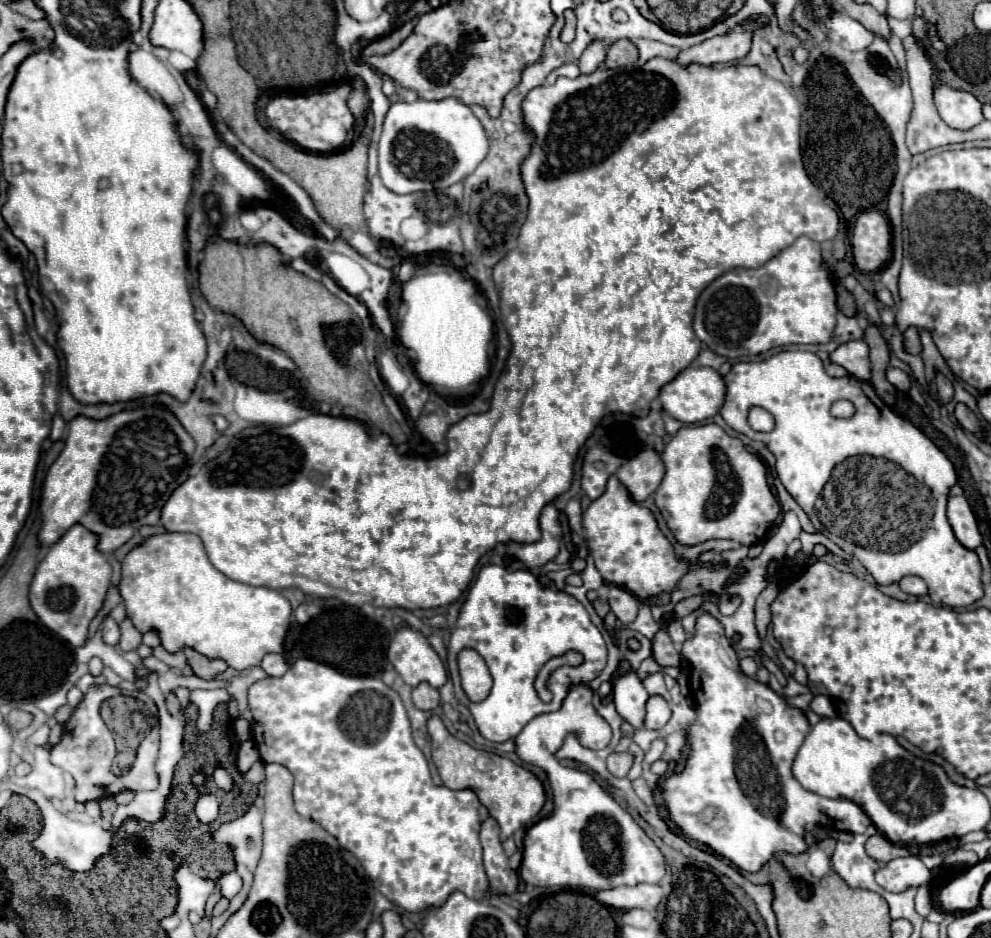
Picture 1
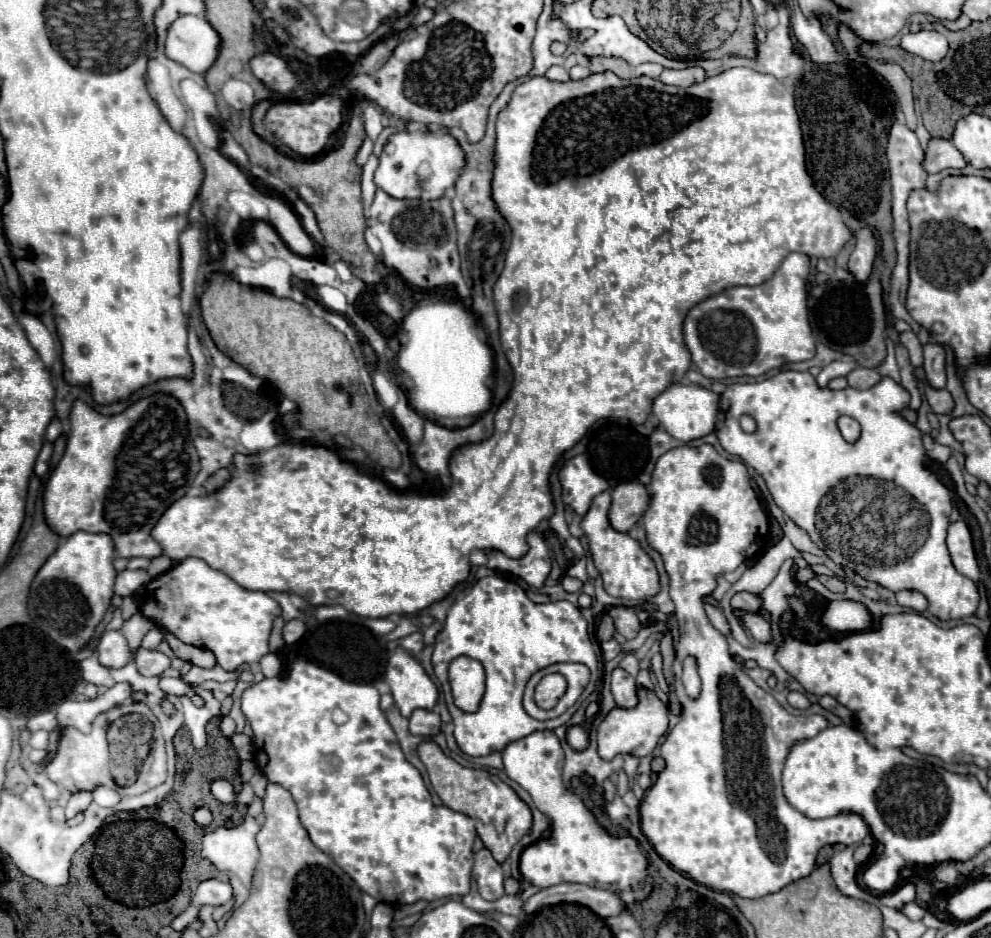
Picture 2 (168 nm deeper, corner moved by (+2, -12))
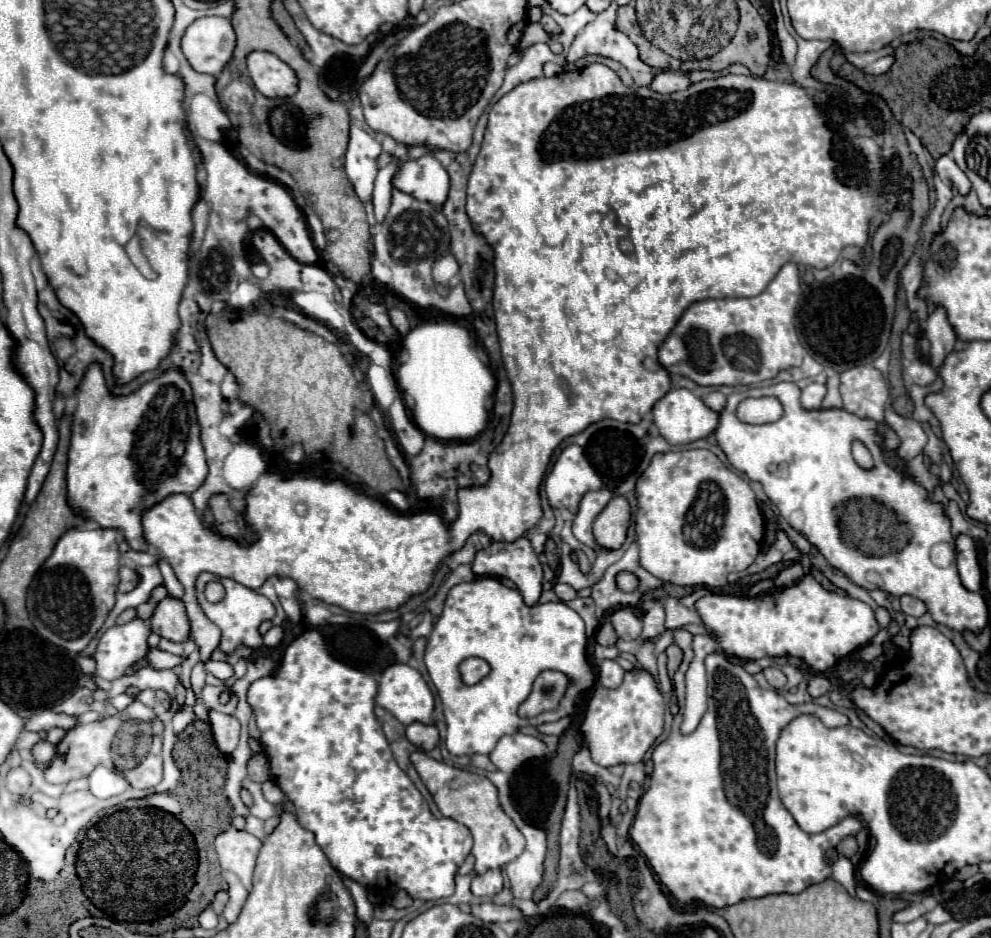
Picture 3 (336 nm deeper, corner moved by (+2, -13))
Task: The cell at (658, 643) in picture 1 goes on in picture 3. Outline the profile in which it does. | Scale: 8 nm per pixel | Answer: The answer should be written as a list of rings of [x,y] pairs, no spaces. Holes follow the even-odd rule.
[[[671,645],[671,647],[667,647],[667,657],[669,657],[669,661],[667,661],[667,669],[669,669],[669,675],[673,675],[675,671],[677,671],[677,667],[679,667],[679,663],[681,663],[681,659],[683,659],[683,651],[677,647],[677,645]]]

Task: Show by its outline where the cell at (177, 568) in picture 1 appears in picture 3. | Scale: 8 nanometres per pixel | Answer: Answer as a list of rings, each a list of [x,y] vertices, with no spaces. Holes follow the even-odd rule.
[[[201,573],[199,579],[197,579],[197,599],[199,599],[199,605],[201,609],[205,611],[205,615],[221,629],[221,651],[225,653],[231,653],[237,645],[249,645],[249,647],[261,647],[263,645],[263,637],[259,635],[259,623],[261,621],[267,621],[275,615],[275,607],[271,605],[271,601],[259,593],[255,593],[253,589],[249,587],[243,587],[241,583],[233,581],[233,579],[219,579],[217,575],[211,575],[211,573]],[[209,581],[221,581],[223,587],[225,587],[225,597],[217,603],[209,603],[205,599],[205,585]]]

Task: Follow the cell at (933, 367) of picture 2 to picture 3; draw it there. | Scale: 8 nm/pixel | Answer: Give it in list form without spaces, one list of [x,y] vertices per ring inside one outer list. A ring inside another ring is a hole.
[[[935,307],[935,311],[927,317],[925,321],[925,333],[931,341],[931,353],[929,353],[929,363],[937,369],[945,355],[953,351],[955,347],[955,331],[947,319],[947,313],[943,307]]]

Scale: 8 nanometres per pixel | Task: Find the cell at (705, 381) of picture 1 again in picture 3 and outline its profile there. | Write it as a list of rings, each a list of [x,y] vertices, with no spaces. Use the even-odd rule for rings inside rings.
[[[673,389],[663,399],[659,399],[653,407],[653,423],[659,427],[663,439],[669,445],[685,445],[697,439],[711,435],[719,423],[719,415],[711,411],[699,397],[695,397],[689,389]]]

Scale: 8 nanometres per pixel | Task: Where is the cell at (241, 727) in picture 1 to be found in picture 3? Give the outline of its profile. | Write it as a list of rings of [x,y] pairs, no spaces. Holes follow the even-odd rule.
[[[253,755],[253,759],[249,761],[249,779],[257,781],[257,783],[265,783],[267,779],[271,779],[271,771],[269,771],[269,761],[267,761],[267,757]]]

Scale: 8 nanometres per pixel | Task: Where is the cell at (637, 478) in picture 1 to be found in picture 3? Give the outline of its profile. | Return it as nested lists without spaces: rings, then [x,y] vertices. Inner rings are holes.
[[[613,497],[593,523],[593,535],[603,551],[619,549],[625,541],[629,527],[631,507],[625,497]]]

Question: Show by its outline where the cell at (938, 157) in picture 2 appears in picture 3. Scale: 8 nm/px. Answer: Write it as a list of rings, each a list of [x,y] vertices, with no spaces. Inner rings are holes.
[[[943,155],[937,161],[935,171],[941,177],[941,181],[947,183],[951,189],[955,189],[959,195],[967,195],[971,191],[971,181],[967,179],[967,175],[957,167],[957,163],[949,155]]]

